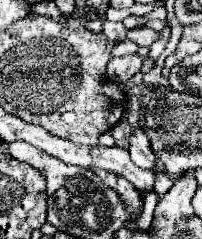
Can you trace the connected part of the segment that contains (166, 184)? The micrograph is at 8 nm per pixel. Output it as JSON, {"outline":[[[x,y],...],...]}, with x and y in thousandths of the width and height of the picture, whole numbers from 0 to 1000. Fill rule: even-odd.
{"outline":[[[772,711],[772,803],[782,803],[782,820],[812,820],[812,803],[832,803],[842,778],[851,778],[851,745],[832,745],[832,728]]]}

